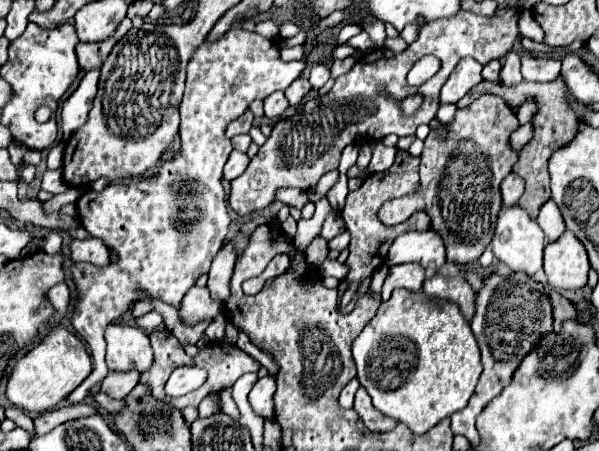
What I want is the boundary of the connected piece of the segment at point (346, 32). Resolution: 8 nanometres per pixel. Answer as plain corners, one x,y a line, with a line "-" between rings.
344,24
340,28
340,34
338,34
338,44
344,44
346,40
350,40
352,36
356,36
360,32
362,32
362,26
358,26
358,24

